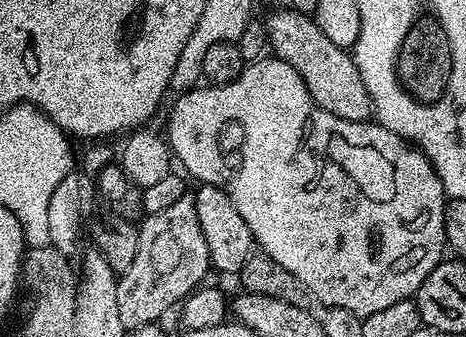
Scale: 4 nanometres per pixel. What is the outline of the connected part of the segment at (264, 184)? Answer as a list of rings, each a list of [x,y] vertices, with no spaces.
[[[264,55],[259,60],[244,64],[243,72],[236,81],[227,85],[208,84],[206,87],[196,87],[187,92],[180,92],[175,97],[175,106],[167,117],[167,133],[165,140],[171,147],[174,160],[183,164],[182,172],[188,178],[196,177],[196,182],[204,185],[216,185],[229,195],[233,207],[241,214],[241,219],[249,223],[249,231],[255,236],[255,245],[262,252],[281,263],[285,271],[289,271],[302,283],[304,289],[312,298],[315,297],[323,307],[332,309],[347,309],[360,319],[373,315],[373,311],[381,311],[392,303],[401,303],[414,298],[421,283],[444,260],[447,236],[445,235],[445,194],[441,179],[429,159],[409,141],[403,140],[398,133],[389,131],[374,120],[346,121],[329,115],[318,107],[307,113],[309,98],[307,88],[302,79],[285,63],[274,55]]]

